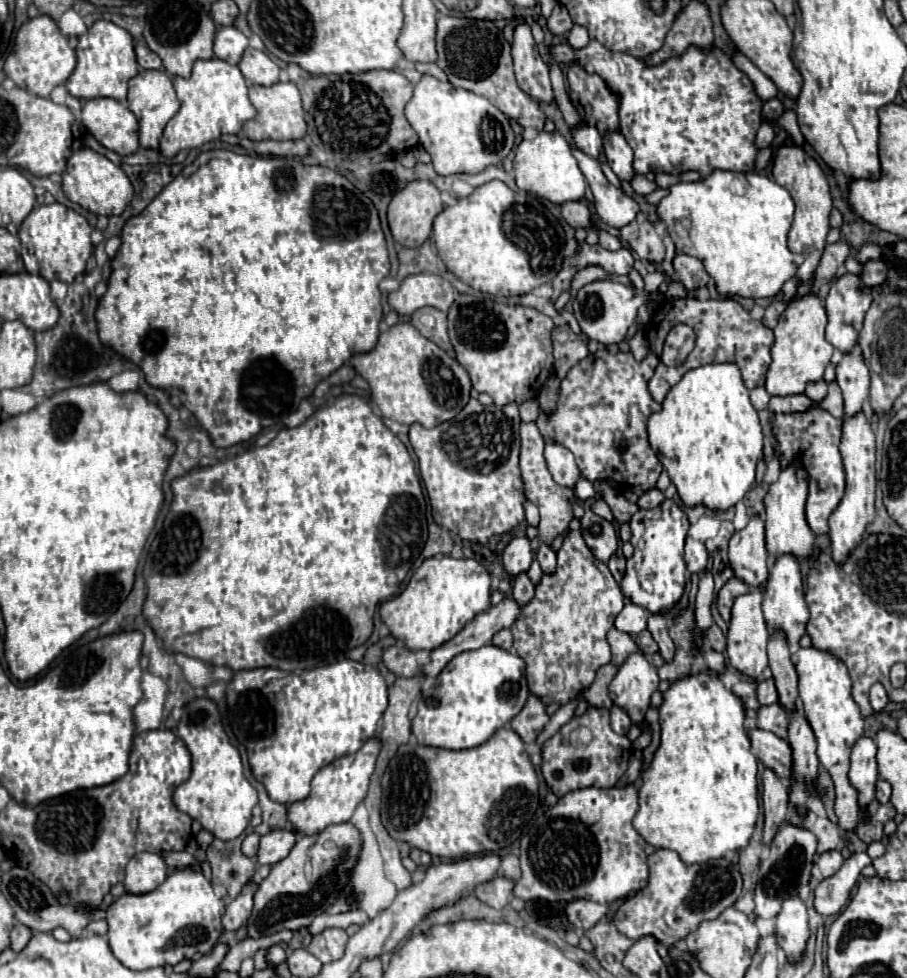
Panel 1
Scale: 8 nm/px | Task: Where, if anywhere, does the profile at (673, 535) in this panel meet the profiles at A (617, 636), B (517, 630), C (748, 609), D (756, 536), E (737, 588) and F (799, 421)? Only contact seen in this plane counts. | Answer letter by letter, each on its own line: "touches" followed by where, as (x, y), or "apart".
A: apart
B: touches (621, 591)
C: apart
D: apart
E: apart
F: apart

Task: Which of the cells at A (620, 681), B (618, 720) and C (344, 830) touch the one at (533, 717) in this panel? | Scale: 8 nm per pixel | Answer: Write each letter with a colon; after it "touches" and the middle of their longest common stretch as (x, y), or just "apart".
A: apart
B: apart
C: apart

